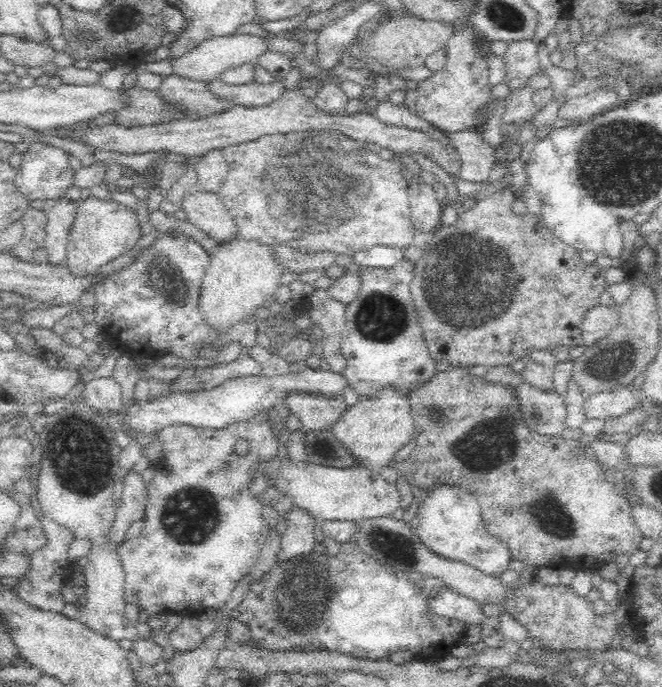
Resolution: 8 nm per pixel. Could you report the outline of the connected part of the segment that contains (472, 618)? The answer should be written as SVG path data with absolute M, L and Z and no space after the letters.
M448 588L438 598L431 601L433 614L461 621L465 625L481 625L484 622L485 616L482 607L472 598Z

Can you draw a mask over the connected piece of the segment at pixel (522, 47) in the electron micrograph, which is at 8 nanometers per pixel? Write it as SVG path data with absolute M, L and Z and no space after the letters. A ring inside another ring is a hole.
M516 39L507 44L502 56L506 74L502 83L510 88L511 94L523 88L540 69L537 45L532 39Z

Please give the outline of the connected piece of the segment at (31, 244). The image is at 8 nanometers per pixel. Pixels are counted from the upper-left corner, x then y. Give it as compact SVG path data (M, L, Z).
M30 206L25 210L20 222L22 223L22 238L10 248L10 253L20 260L32 261L34 252L44 246L48 217L44 211Z

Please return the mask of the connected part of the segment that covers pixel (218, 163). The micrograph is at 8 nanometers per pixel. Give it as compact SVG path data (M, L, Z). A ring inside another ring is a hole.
M210 150L196 164L197 184L200 191L217 192L227 175L227 163L222 150Z

